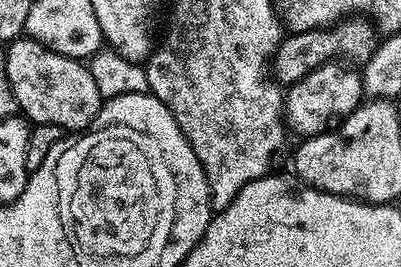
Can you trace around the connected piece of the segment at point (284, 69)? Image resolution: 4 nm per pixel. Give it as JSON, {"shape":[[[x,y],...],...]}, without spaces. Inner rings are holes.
{"shape":[[[343,17],[325,27],[287,34],[274,54],[272,73],[279,84],[289,85],[308,77],[312,69],[320,69],[320,65],[325,63],[349,61],[354,65],[364,65],[378,48],[379,42],[379,28],[369,18]]]}

